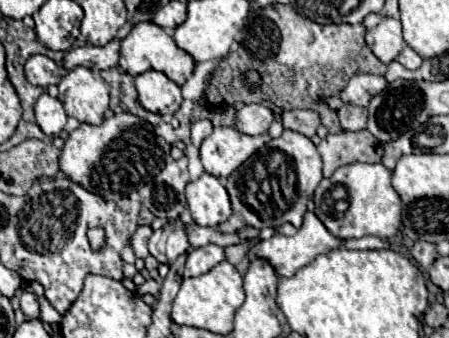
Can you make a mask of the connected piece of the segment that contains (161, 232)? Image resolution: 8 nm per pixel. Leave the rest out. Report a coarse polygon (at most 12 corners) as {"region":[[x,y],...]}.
{"region":[[167,222],[149,238],[149,252],[173,264],[189,250],[183,222]]}

